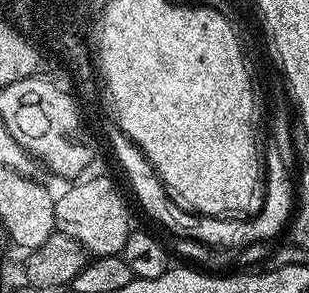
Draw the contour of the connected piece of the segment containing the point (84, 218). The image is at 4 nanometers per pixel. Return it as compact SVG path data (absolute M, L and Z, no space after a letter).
M94 176L91 180L79 179L66 193L54 202L54 227L68 238L80 242L91 257L117 256L124 242L128 242L132 225L126 200L118 188L106 176Z

